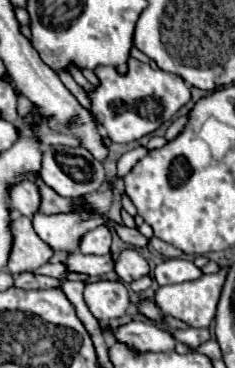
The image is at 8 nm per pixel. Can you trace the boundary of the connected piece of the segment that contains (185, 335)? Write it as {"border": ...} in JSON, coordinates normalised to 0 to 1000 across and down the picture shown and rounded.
{"border":[[[826,889],[757,894],[757,899],[740,899],[732,910],[740,910],[749,927],[774,927],[774,932],[791,932],[791,938],[817,943],[817,948],[894,921],[894,899],[885,899],[885,894],[826,894]]]}

